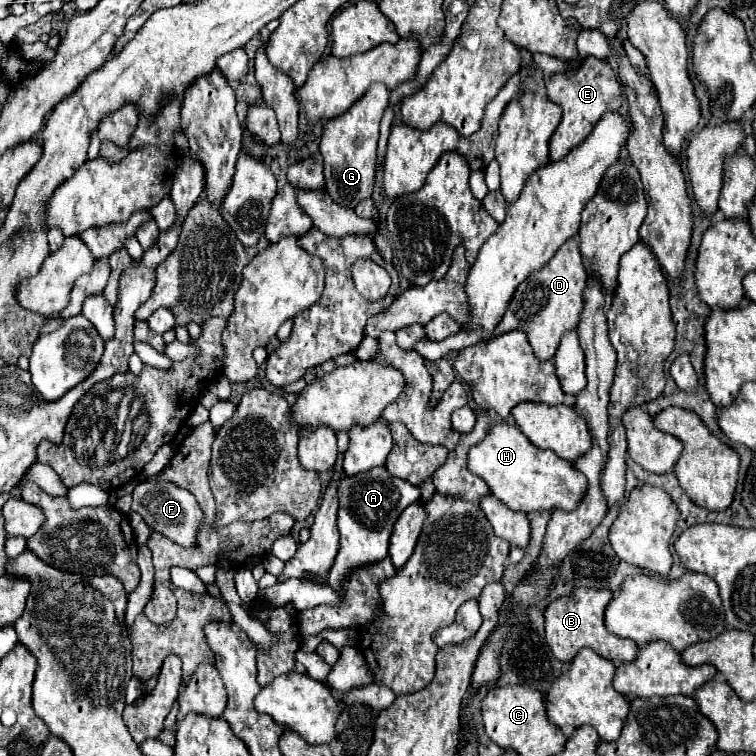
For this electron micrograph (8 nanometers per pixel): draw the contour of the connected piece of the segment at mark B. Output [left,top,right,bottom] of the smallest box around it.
[546,589,640,665]

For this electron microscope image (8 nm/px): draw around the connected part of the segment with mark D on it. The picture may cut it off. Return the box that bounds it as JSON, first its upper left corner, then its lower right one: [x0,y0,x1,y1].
[490,239,586,361]

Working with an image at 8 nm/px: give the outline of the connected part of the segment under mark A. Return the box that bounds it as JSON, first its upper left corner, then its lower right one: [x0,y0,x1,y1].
[324,467,420,591]

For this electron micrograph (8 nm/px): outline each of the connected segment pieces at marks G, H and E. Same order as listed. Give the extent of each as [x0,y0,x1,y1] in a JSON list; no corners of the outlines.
[[320,83,390,207],[468,425,588,511],[546,55,624,161]]

